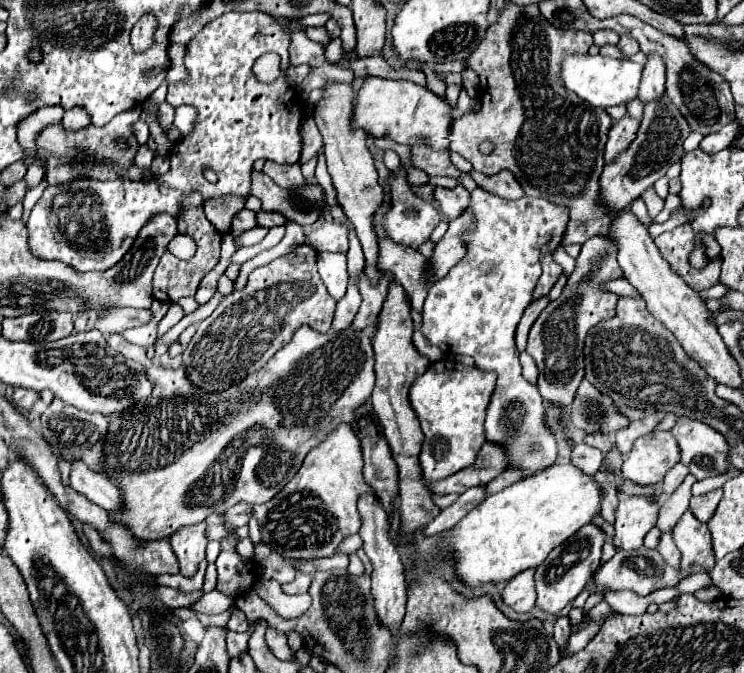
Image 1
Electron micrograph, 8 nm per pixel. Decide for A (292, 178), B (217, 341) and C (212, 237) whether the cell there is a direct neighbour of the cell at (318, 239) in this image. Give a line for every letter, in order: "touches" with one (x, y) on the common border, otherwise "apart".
A: apart
B: touches (312, 247)
C: apart

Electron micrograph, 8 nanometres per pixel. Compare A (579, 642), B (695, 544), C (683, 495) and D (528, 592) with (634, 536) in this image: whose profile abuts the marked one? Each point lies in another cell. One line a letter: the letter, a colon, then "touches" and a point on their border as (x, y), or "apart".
A: apart
B: apart
C: touches (658, 511)
D: apart

